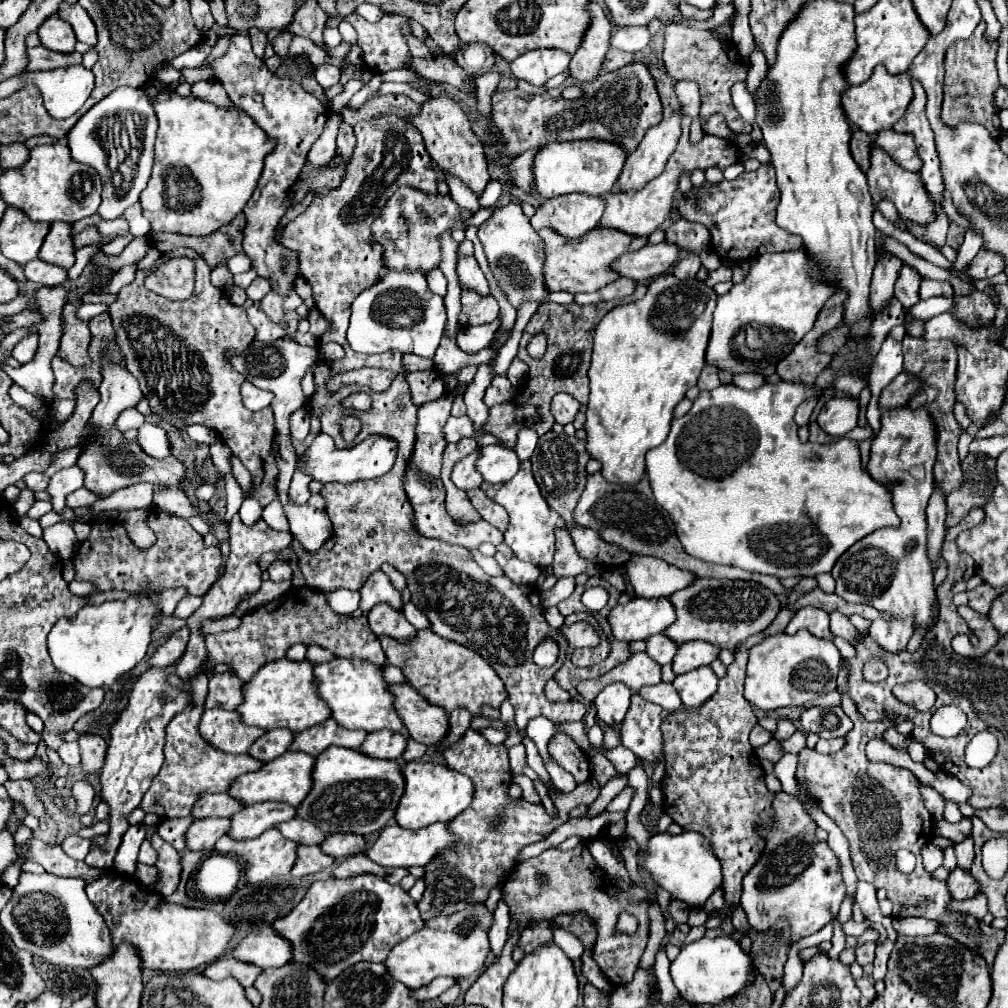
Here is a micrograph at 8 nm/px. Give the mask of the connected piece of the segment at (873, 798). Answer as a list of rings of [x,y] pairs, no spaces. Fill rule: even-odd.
[[[842,660],[838,674],[838,692],[842,696],[842,708],[852,718],[854,728],[846,734],[848,744],[836,754],[822,754],[814,748],[804,748],[798,752],[798,770],[796,776],[810,782],[810,792],[820,802],[820,808],[838,824],[844,836],[850,842],[850,860],[856,870],[858,880],[872,884],[874,888],[888,890],[888,900],[894,904],[894,918],[922,916],[928,920],[940,922],[940,934],[946,934],[980,954],[988,966],[994,964],[998,948],[1004,944],[1006,932],[992,928],[984,920],[968,914],[948,910],[952,896],[948,894],[948,884],[934,880],[930,872],[924,870],[920,860],[920,848],[928,844],[934,836],[932,832],[932,814],[926,810],[916,790],[916,776],[910,770],[896,768],[888,762],[870,762],[866,758],[866,744],[874,738],[884,740],[884,732],[896,726],[894,716],[884,716],[878,722],[866,722],[858,712],[856,702],[848,696],[848,664]],[[908,848],[916,854],[916,868],[910,874],[904,874],[896,868],[896,850]]]

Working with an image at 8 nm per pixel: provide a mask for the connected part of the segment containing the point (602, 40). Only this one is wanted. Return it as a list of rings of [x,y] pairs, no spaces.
[[[592,2],[590,12],[592,12],[592,24],[588,28],[588,36],[584,36],[580,50],[572,56],[568,70],[568,74],[578,82],[596,80],[604,72],[602,64],[606,52],[612,48],[612,24],[606,18],[602,6]]]

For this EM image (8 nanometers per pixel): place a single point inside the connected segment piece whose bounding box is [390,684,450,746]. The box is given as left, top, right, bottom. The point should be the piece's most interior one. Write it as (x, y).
(426, 723)

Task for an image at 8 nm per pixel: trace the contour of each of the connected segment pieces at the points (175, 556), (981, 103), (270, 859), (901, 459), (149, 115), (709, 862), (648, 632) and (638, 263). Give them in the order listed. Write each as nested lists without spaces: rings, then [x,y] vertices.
[[[150,510],[150,528],[158,538],[156,544],[146,550],[138,550],[118,520],[94,520],[90,536],[80,544],[72,558],[76,580],[94,582],[100,590],[162,592],[168,588],[186,588],[188,594],[204,596],[218,576],[218,568],[222,564],[220,548],[206,548],[202,536],[188,524],[188,520],[164,510]]]
[[[980,22],[976,32],[968,40],[954,42],[946,52],[946,78],[944,78],[944,102],[942,102],[942,122],[956,128],[962,122],[982,124],[994,140],[1000,138],[1000,108],[994,102],[994,92],[1000,88],[996,72],[996,50],[998,42],[986,42],[982,38],[986,24]]]
[[[270,828],[266,832],[262,832],[258,838],[250,838],[250,840],[232,840],[230,836],[222,836],[218,842],[216,842],[216,852],[218,854],[230,854],[230,856],[236,856],[244,862],[244,868],[246,868],[246,878],[250,884],[260,884],[272,876],[282,876],[282,874],[288,874],[294,864],[296,864],[296,850],[298,850],[298,844],[280,836],[280,830],[276,828]]]
[[[900,406],[900,408],[890,408],[882,412],[882,428],[872,442],[870,450],[870,462],[868,462],[868,472],[874,480],[894,484],[900,482],[900,486],[892,488],[892,502],[894,510],[900,516],[902,524],[900,528],[880,528],[866,536],[864,540],[856,542],[832,568],[832,576],[836,580],[836,594],[848,602],[862,602],[870,604],[876,610],[890,614],[894,618],[914,618],[914,630],[930,630],[938,622],[936,614],[936,586],[932,578],[932,562],[928,558],[928,546],[926,546],[926,520],[924,520],[924,508],[928,504],[928,498],[934,490],[934,462],[936,462],[936,422],[932,420],[932,414],[928,408],[910,408],[910,406]]]
[[[116,88],[96,106],[92,106],[68,134],[68,148],[76,162],[90,164],[102,176],[102,204],[98,216],[102,220],[116,220],[126,208],[138,202],[142,190],[150,180],[154,142],[158,120],[152,98],[142,88]]]
[[[658,832],[650,838],[648,854],[644,860],[646,870],[652,874],[652,878],[670,892],[672,898],[684,900],[690,906],[704,906],[704,902],[710,898],[710,894],[722,886],[722,872],[720,872],[720,860],[712,854],[708,848],[708,840],[700,836],[700,832],[682,832],[678,836],[668,832]]]
[[[632,598],[630,602],[612,608],[608,620],[618,640],[634,642],[646,640],[672,626],[676,622],[676,610],[668,598]]]
[[[672,242],[646,244],[636,252],[628,252],[620,256],[612,268],[626,278],[636,282],[644,282],[668,272],[680,260],[680,248]]]

